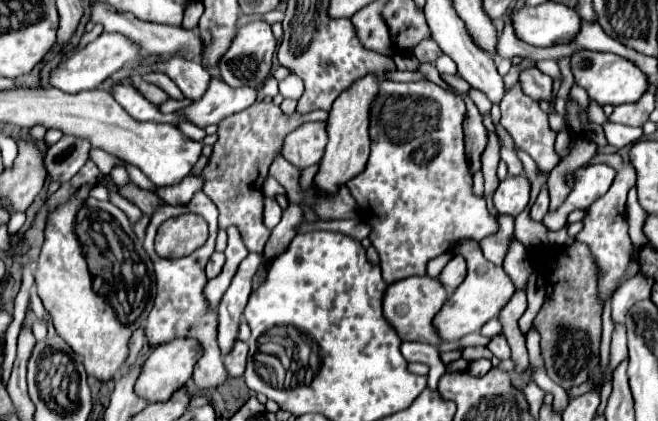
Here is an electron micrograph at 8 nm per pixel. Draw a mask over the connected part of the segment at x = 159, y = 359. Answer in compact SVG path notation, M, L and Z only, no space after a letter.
M173 339L169 343L157 345L147 361L143 363L143 371L137 379L137 393L143 395L149 403L167 401L177 389L181 389L193 375L193 367L201 357L201 345L197 339Z

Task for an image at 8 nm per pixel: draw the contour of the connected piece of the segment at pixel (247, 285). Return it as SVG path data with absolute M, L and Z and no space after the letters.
M249 253L229 289L225 291L219 307L217 307L217 315L219 315L219 335L217 335L217 341L219 341L219 347L221 347L221 355L227 355L235 341L237 341L237 331L239 331L239 323L241 323L241 317L243 317L243 311L247 307L247 301L249 301L249 295L251 295L251 285L253 285L253 277L257 273L257 269L261 267L263 263L263 255L261 253Z

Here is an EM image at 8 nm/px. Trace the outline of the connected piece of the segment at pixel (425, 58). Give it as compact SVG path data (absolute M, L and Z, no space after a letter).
M432 37L423 40L414 50L413 55L419 59L420 62L433 63L443 54L437 43Z

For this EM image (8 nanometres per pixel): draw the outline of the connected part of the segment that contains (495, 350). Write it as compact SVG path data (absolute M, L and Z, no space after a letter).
M503 335L493 337L493 339L491 339L491 343L489 343L487 347L489 347L489 351L491 351L497 359L501 359L501 361L505 361L505 359L509 359L509 357L511 357L511 349L509 349L507 339L505 339Z

